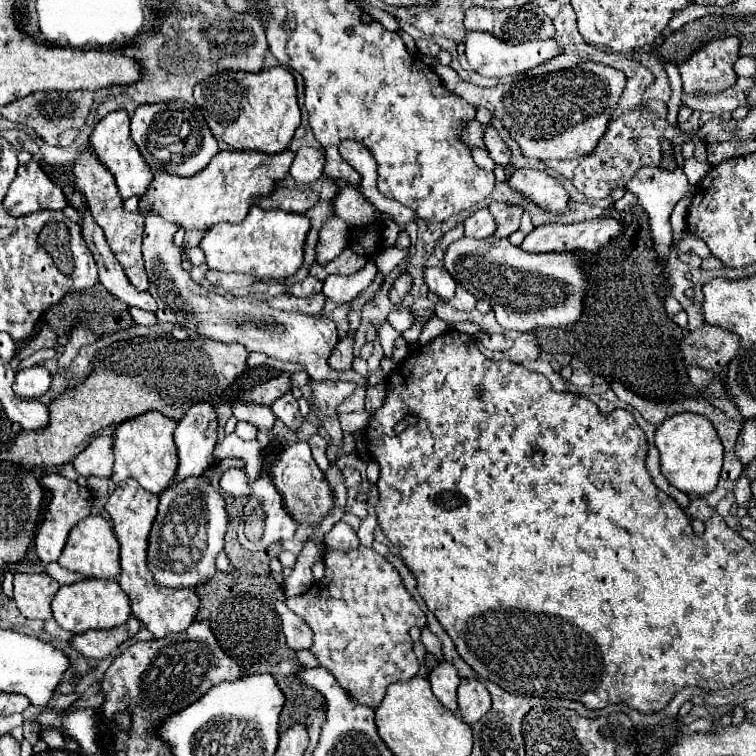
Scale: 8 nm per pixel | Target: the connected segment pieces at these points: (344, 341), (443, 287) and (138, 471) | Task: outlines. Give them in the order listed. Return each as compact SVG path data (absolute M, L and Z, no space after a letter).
M354 333L342 337L334 349L334 353L330 355L330 367L336 371L350 371L352 369L352 345L354 345Z
M444 267L424 269L424 281L426 281L428 289L432 293L436 293L440 299L444 299L444 301L454 299L456 283L454 283L454 279L448 275L448 271Z
M148 411L138 415L136 419L128 419L120 423L114 431L114 473L112 481L118 485L120 481L132 477L146 491L160 495L172 481L176 473L176 445L172 443L172 431L176 429L176 421L164 417L158 411Z

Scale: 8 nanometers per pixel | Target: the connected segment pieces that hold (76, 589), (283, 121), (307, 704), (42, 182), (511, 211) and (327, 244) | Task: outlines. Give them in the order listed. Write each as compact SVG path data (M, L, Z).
M84 579L72 585L62 585L52 599L52 611L56 623L72 633L112 629L124 625L130 617L130 599L114 579Z
M280 65L260 73L224 71L212 75L194 87L194 101L212 135L236 151L260 151L266 155L286 151L300 125L296 83L292 73Z
M242 571L234 573L216 573L208 583L202 583L196 587L196 593L200 597L200 609L196 615L196 621L208 621L214 637L222 645L222 649L232 655L244 669L240 677L256 675L256 673L270 673L276 681L276 685L284 691L286 703L280 715L280 733L288 731L296 721L306 725L306 717L312 711L318 711L326 705L326 699L308 687L302 687L296 679L296 671L300 669L300 663L296 659L296 653L286 645L280 617L276 615L274 603L284 601L284 589L280 583L276 583L270 575L248 575Z
M30 161L28 165L18 167L18 175L4 197L4 207L14 217L22 217L42 209L62 211L66 207L66 197L46 177L40 165L36 161Z
M490 203L488 209L490 209L494 223L496 223L496 231L494 231L496 237L504 239L504 237L510 237L514 231L518 231L520 217L522 217L520 207L512 207L506 203Z
M330 215L328 221L322 225L316 243L316 261L322 267L334 261L344 251L344 247L348 245L348 231L348 225L334 215Z

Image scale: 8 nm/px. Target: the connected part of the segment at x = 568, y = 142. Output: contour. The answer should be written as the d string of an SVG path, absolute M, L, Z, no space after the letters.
M594 61L578 63L570 69L546 75L518 73L494 87L480 87L462 81L462 77L452 67L444 67L440 63L434 63L432 67L442 79L446 91L460 95L472 105L486 105L486 109L490 109L492 115L500 119L504 129L520 145L522 153L542 161L576 159L588 155L606 133L606 121L610 121L626 87L626 75L622 71Z

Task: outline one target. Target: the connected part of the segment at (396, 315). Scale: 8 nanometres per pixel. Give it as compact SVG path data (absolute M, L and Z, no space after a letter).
M406 309L404 311L392 311L388 315L388 323L398 331L406 331L416 323L416 315L412 311L406 311Z

